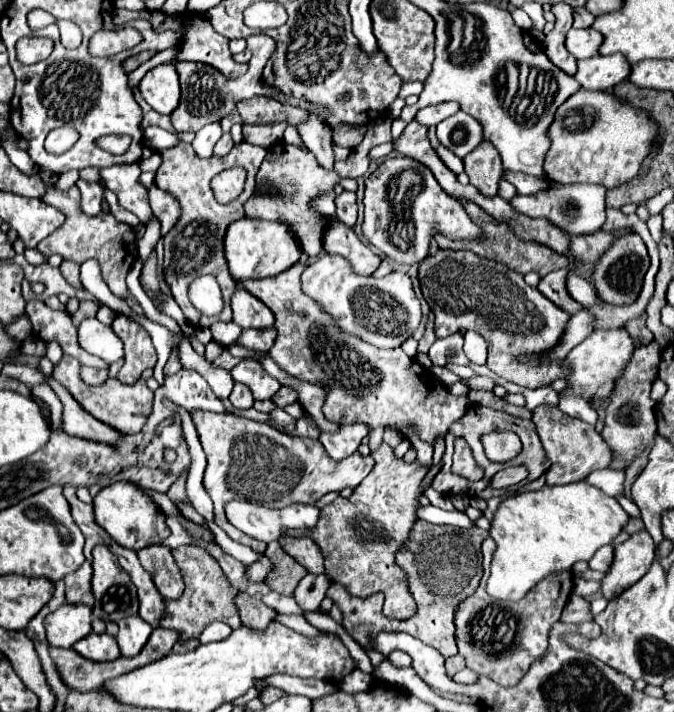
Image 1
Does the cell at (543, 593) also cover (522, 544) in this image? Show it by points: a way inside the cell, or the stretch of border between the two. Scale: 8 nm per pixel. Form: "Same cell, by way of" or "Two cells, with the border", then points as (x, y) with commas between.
Two cells, with the border (517, 601), (525, 598), (526, 594), (530, 593), (530, 590), (533, 590), (539, 583), (545, 581), (546, 578), (565, 573)

